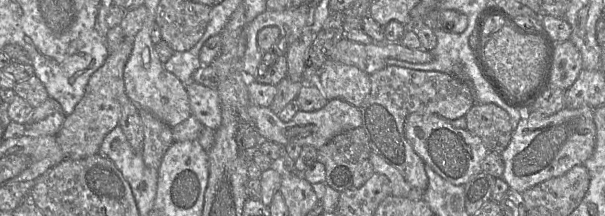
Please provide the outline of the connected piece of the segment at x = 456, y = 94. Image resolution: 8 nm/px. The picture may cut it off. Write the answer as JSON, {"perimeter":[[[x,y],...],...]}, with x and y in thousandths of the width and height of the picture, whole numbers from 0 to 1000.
{"perimeter":[[[653,301],[612,343],[613,417],[593,495],[617,708],[655,778],[678,866],[702,884],[707,819],[702,755],[669,625],[669,560],[681,523],[721,528],[737,556],[767,542],[787,477],[779,398],[740,338],[691,329]]]}

